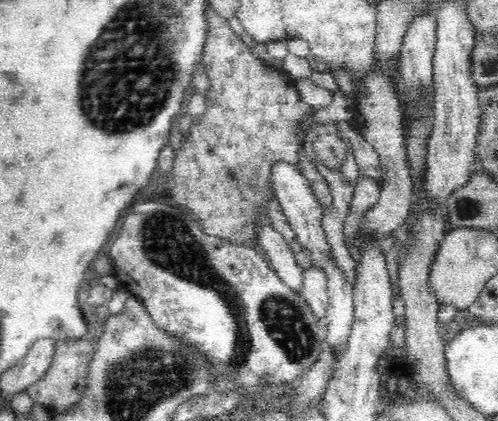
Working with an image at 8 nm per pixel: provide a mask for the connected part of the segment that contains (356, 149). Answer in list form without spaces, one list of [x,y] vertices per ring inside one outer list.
[[[348,121],[334,122],[338,127],[338,132],[346,136],[346,140],[352,145],[355,160],[358,164],[359,178],[371,178],[380,183],[382,167],[378,153],[371,144],[365,139],[362,133],[356,133],[354,127]]]

